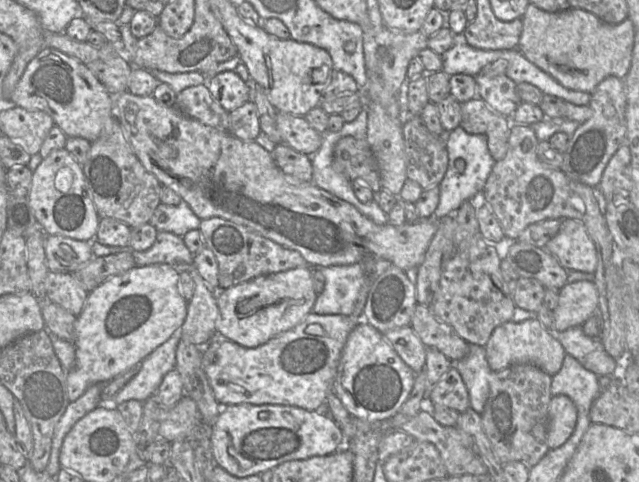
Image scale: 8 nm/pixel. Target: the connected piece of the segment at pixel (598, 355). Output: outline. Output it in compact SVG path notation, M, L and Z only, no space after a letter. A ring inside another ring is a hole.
M582 325L554 332L566 354L573 356L587 370L598 376L612 376L617 361L605 350L600 338L584 334Z

